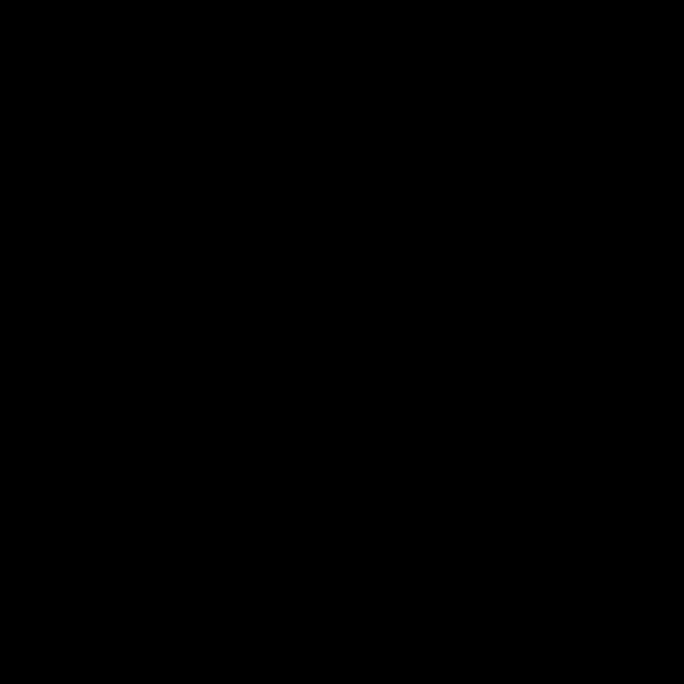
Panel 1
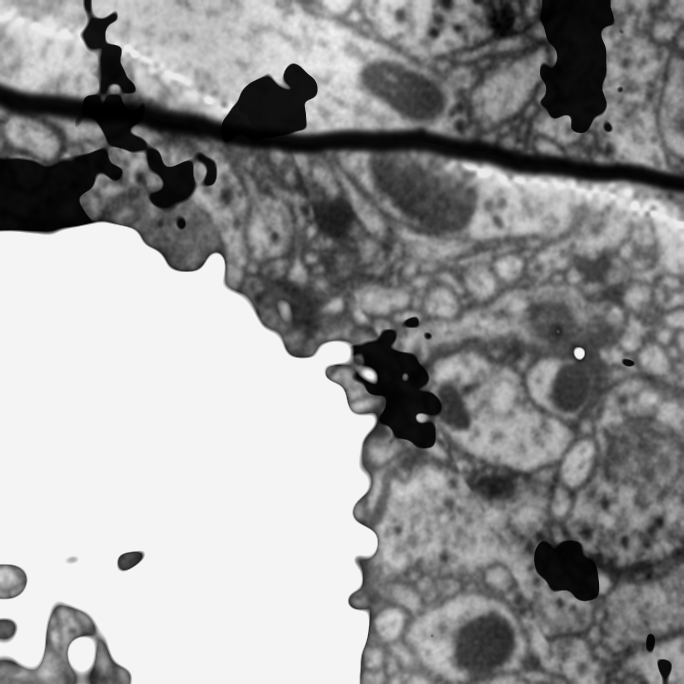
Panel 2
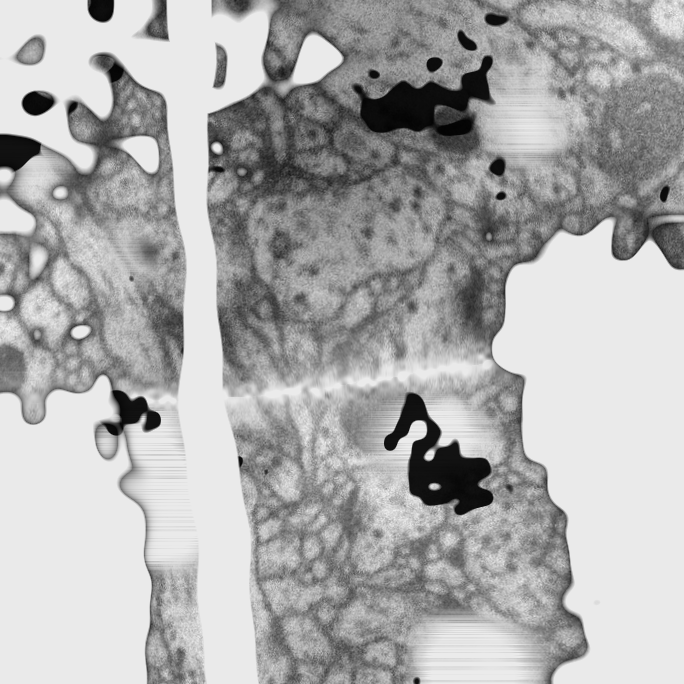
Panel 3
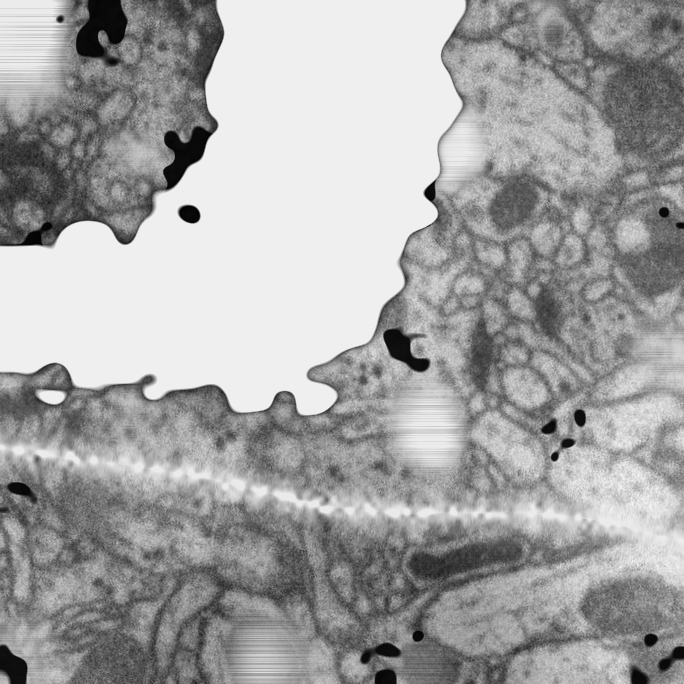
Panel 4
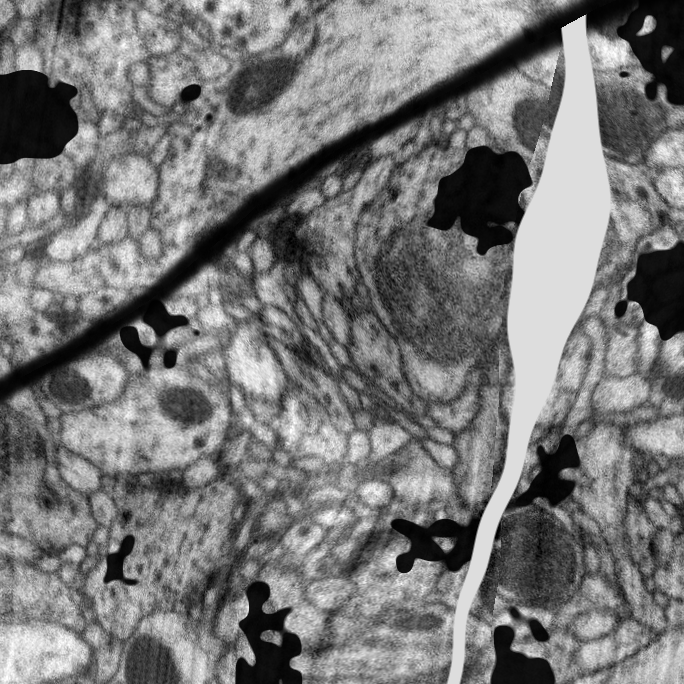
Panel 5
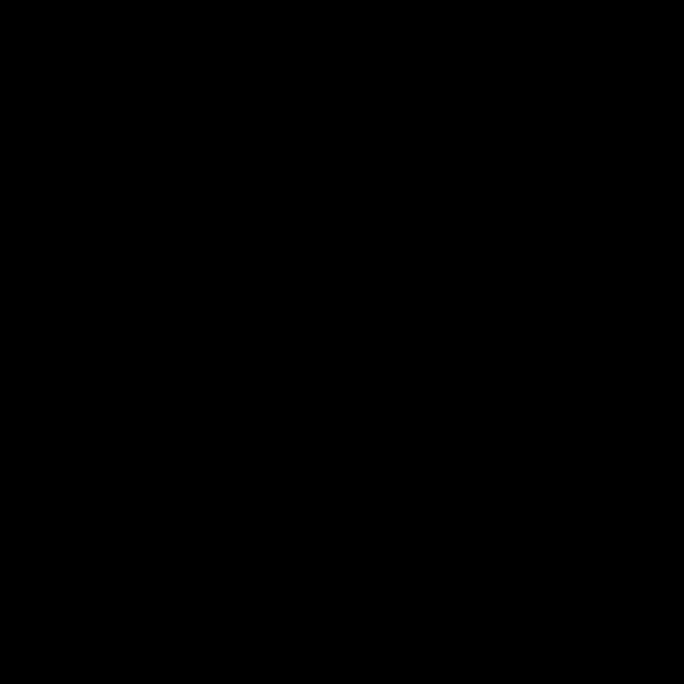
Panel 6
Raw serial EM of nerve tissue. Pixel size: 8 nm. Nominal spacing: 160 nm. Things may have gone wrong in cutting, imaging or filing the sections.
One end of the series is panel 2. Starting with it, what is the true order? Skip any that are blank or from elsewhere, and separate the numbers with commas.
2, 5, 3, 4

